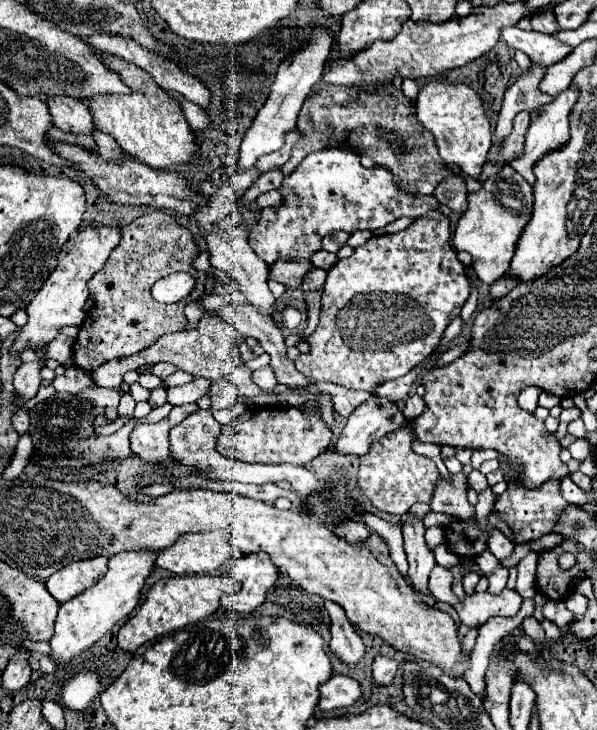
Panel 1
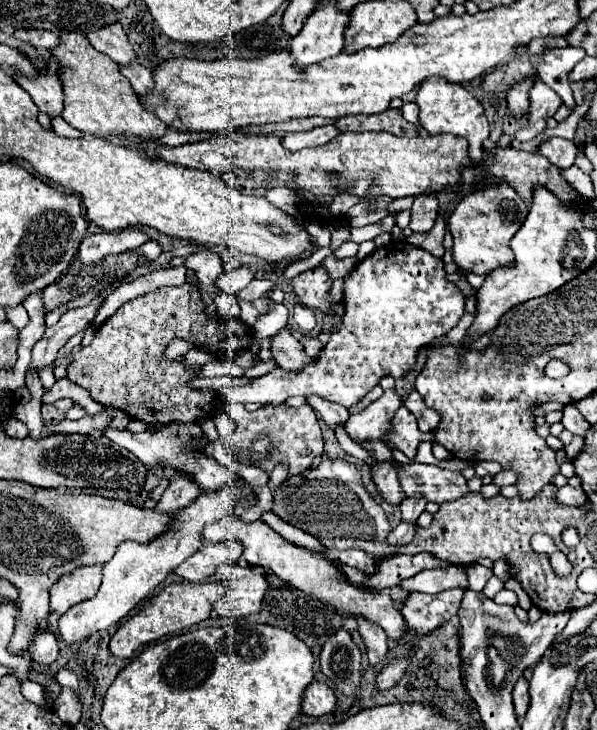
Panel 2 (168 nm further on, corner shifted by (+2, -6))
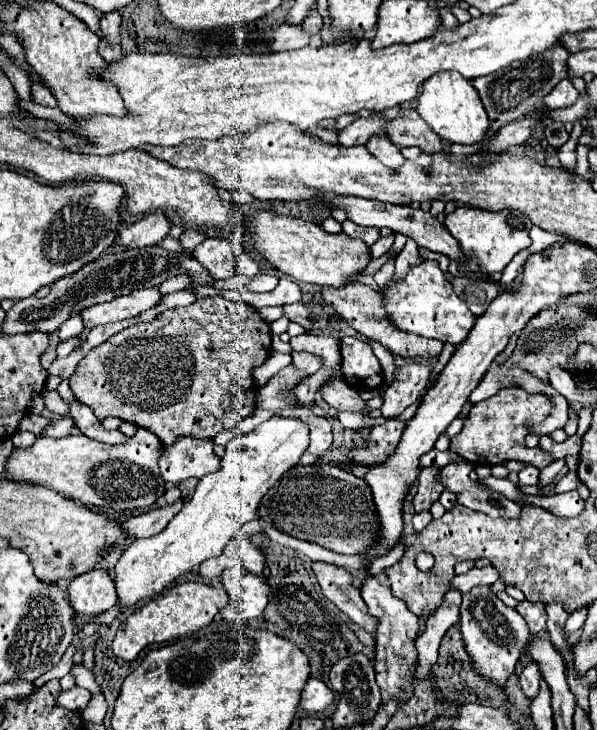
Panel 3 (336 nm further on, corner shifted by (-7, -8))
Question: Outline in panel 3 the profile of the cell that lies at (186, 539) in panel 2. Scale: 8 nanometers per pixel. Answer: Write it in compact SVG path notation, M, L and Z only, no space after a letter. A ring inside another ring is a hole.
M274 414L270 420L262 422L252 432L230 440L226 444L226 456L222 458L220 470L200 478L194 496L184 504L180 514L176 514L172 518L172 522L160 534L144 538L144 540L134 540L124 550L122 558L116 564L116 574L122 574L116 578L118 602L122 604L122 608L130 608L130 606L138 604L140 600L160 594L178 576L200 566L204 560L218 556L224 550L224 546L228 544L228 540L242 528L242 524L256 518L256 510L258 510L262 496L268 492L268 488L272 484L276 484L280 480L280 476L284 472L288 472L290 468L294 468L300 462L300 456L306 452L306 448L308 448L308 426L302 420L296 420L292 416L280 416L280 414Z

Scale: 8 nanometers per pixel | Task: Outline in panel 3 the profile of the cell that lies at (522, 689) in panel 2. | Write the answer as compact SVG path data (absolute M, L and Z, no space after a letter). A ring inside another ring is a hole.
M534 660L522 668L522 672L520 672L520 686L522 686L522 692L528 698L532 698L532 696L538 694L538 690L540 690L540 678L542 678L540 676L540 668L538 668L538 664Z

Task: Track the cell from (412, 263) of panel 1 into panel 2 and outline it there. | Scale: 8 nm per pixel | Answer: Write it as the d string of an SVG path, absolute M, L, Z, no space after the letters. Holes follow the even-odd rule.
M389 242L387 246L377 248L373 254L363 258L345 278L343 278L343 306L345 312L341 316L341 324L331 332L327 346L321 354L311 360L299 374L291 374L291 370L273 368L271 372L251 378L243 386L227 386L221 390L221 396L227 402L259 402L259 404L283 404L289 396L309 396L319 394L335 404L345 408L355 406L367 392L371 392L381 378L391 376L401 380L407 376L415 364L421 348L429 346L435 338L445 336L465 314L465 294L459 286L447 280L447 272L443 268L443 260L433 256L431 252L399 242Z

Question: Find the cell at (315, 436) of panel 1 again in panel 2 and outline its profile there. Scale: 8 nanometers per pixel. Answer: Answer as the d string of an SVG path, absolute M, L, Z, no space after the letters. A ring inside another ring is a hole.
M231 404L229 414L237 424L235 432L229 436L229 448L251 450L251 442L259 434L269 436L269 456L255 458L257 466L265 472L271 472L277 464L287 462L289 474L301 474L307 468L311 468L311 464L317 456L323 454L323 436L321 436L319 418L317 418L315 410L307 404L299 406L299 408L291 408L287 404L283 404L283 406L261 406L255 412L247 412L241 404Z

